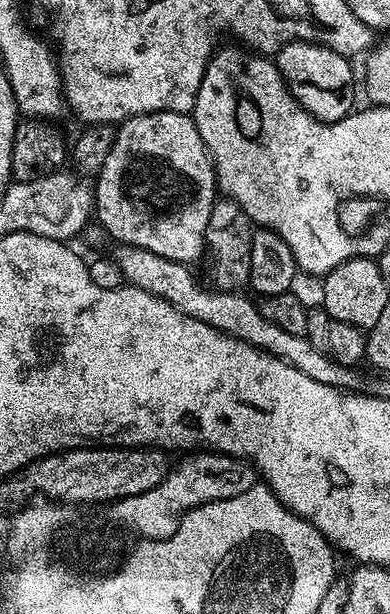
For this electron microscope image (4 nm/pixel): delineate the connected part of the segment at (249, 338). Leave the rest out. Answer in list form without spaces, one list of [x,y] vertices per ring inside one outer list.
[[[124,244],[116,247],[111,258],[117,262],[122,270],[124,281],[130,286],[138,286],[143,292],[151,292],[151,296],[170,302],[181,314],[191,316],[219,332],[229,335],[230,338],[238,338],[247,344],[251,344],[257,350],[265,350],[271,356],[299,368],[303,376],[311,376],[311,380],[319,380],[319,384],[336,386],[342,392],[357,392],[362,389],[361,370],[352,366],[339,364],[320,345],[312,342],[312,337],[295,336],[271,320],[266,320],[259,312],[257,302],[252,297],[231,290],[214,290],[208,285],[197,283],[196,278],[184,262],[167,260],[163,256],[155,256],[155,252],[147,252],[138,246]]]

